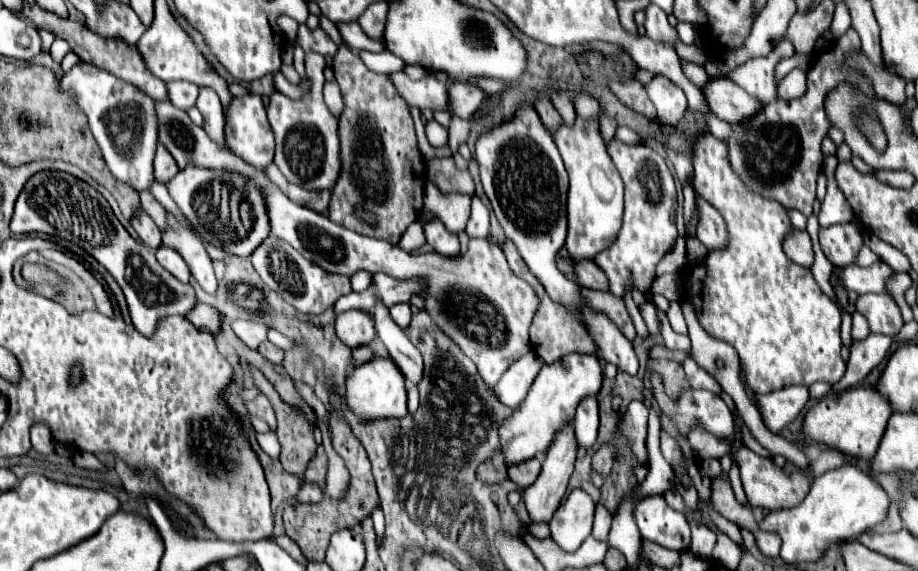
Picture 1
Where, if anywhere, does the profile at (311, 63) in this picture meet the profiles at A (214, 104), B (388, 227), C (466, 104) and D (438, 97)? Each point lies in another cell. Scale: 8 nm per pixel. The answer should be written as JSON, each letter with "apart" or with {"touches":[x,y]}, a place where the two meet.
{"A":"apart","B":{"touches":[340,155]},"C":"apart","D":"apart"}

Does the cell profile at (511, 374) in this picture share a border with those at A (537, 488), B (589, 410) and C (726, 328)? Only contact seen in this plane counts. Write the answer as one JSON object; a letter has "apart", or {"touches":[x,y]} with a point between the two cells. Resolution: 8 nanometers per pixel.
{"A":"apart","B":"apart","C":"apart"}

